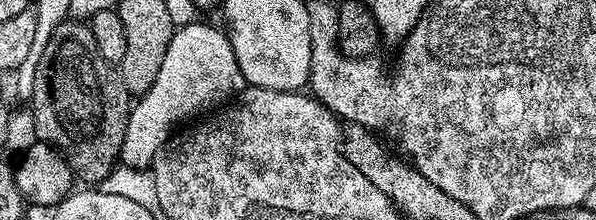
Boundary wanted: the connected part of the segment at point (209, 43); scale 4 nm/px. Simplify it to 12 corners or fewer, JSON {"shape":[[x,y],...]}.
{"shape":[[174,29],[132,103],[120,161],[152,167],[178,124],[246,85],[224,29]]}

